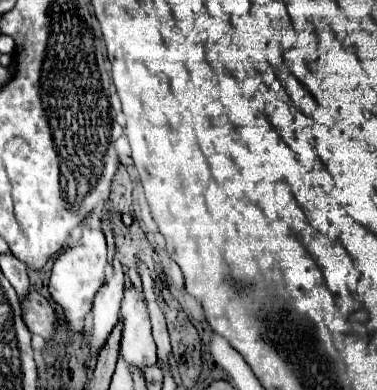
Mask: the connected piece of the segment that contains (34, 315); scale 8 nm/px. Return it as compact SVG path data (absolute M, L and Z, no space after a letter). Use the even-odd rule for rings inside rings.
M31 289L21 299L21 311L31 335L41 335L43 339L49 339L55 333L55 311L35 289Z

